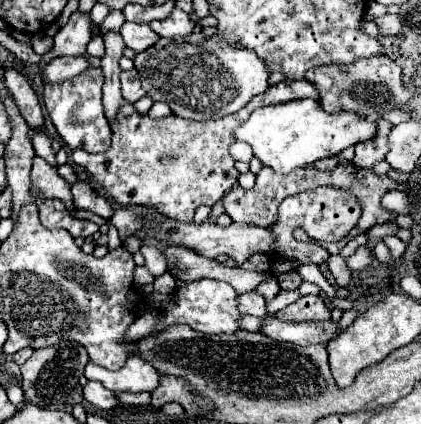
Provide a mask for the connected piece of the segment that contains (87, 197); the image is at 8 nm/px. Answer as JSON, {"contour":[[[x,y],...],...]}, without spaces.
{"contour":[[[78,181],[71,186],[73,202],[77,209],[90,211],[101,215],[107,223],[113,217],[113,205],[101,197],[99,193],[95,193],[88,181]]]}

